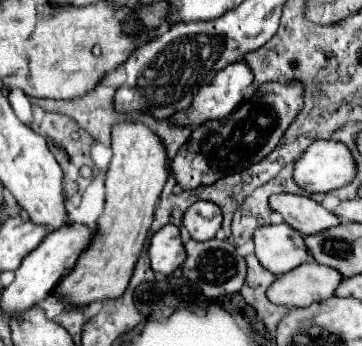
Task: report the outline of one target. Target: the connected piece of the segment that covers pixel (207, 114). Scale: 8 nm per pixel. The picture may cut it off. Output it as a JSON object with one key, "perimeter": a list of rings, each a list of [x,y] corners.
{"perimeter":[[[241,60],[241,62],[235,62],[235,64],[229,64],[227,68],[219,70],[219,72],[215,74],[215,78],[213,78],[209,84],[205,84],[205,86],[201,88],[201,92],[197,92],[197,96],[195,96],[195,100],[193,100],[189,112],[185,112],[185,114],[175,114],[175,116],[169,118],[169,122],[171,122],[173,126],[183,128],[183,126],[199,126],[199,124],[203,124],[203,122],[207,122],[207,120],[223,120],[223,118],[227,118],[235,108],[241,106],[241,102],[245,100],[245,92],[247,92],[247,88],[251,86],[251,82],[253,82],[253,74],[251,74],[249,66],[247,66],[243,60]]]}

